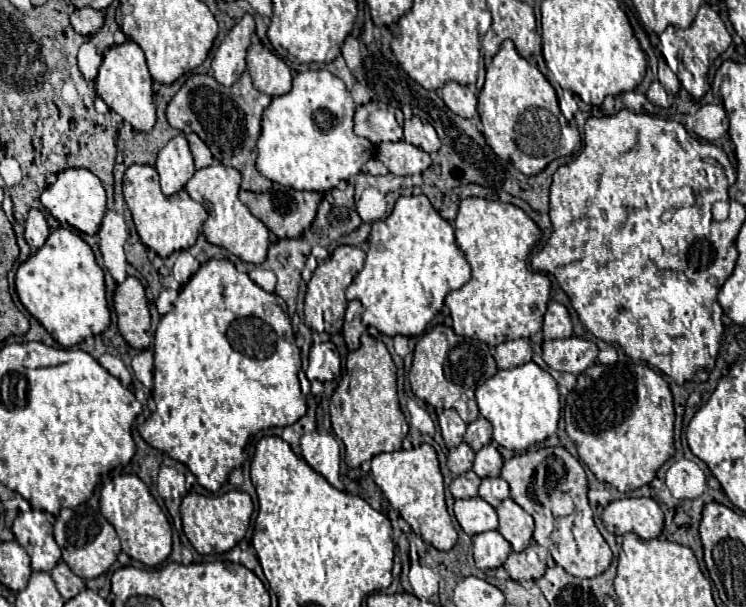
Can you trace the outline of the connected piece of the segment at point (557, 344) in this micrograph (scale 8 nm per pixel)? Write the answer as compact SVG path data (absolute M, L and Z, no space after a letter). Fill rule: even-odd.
M580 336L544 342L542 350L544 350L542 358L550 368L560 372L570 372L570 374L584 372L588 366L596 362L598 356L596 344Z

